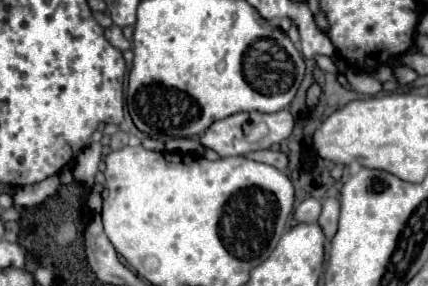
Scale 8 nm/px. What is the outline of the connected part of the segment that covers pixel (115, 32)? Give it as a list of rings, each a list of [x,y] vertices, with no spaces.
[[[113,25],[113,27],[105,29],[105,37],[107,37],[107,39],[109,39],[109,43],[111,43],[113,47],[117,47],[119,51],[127,51],[127,49],[131,49],[131,43],[123,37],[121,27],[117,27],[117,25]]]

